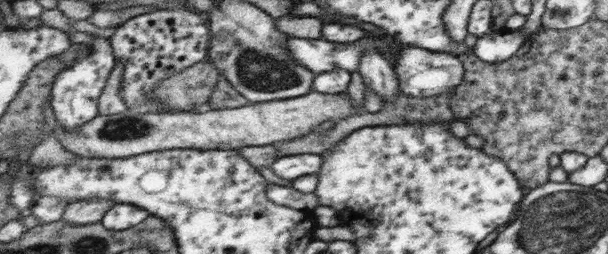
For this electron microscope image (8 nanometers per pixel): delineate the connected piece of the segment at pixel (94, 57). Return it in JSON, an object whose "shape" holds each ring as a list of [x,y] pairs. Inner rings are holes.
{"shape":[[[95,36],[92,43],[86,44],[91,47],[90,54],[79,61],[75,60],[57,76],[57,84],[53,84],[54,100],[52,106],[58,122],[61,122],[69,132],[77,130],[79,126],[91,122],[95,116],[99,116],[99,98],[105,88],[111,71],[114,69],[115,53],[110,45],[110,40],[103,36]]]}

